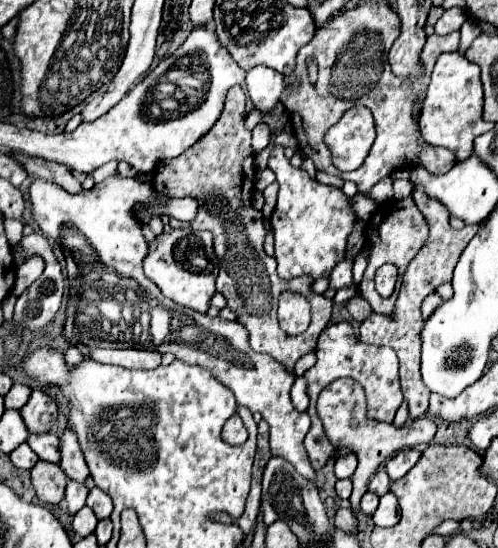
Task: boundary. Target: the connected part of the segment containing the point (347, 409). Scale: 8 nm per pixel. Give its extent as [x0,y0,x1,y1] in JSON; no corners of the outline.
[317,379,437,517]

